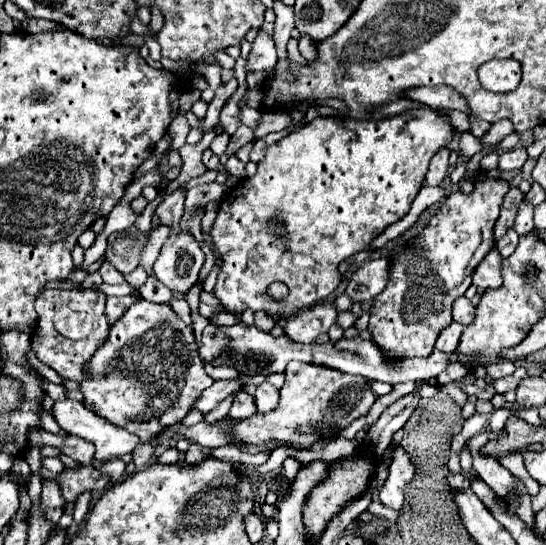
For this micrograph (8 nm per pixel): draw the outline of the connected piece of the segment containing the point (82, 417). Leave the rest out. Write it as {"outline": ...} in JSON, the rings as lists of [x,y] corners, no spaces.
{"outline":[[[76,400],[54,402],[52,416],[64,432],[90,440],[96,446],[96,458],[100,462],[104,458],[126,456],[138,446],[138,436],[122,428],[114,428],[110,422],[90,412],[82,402]]]}

